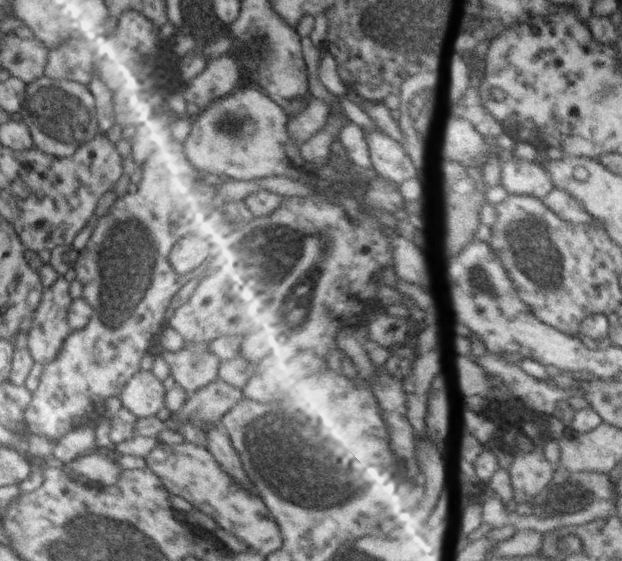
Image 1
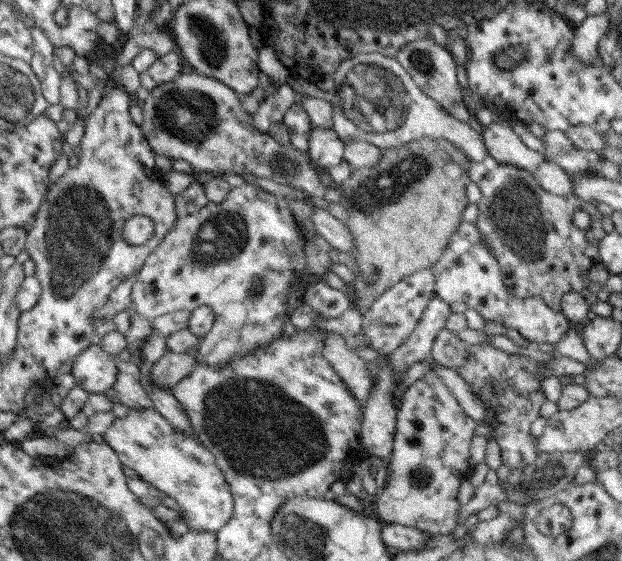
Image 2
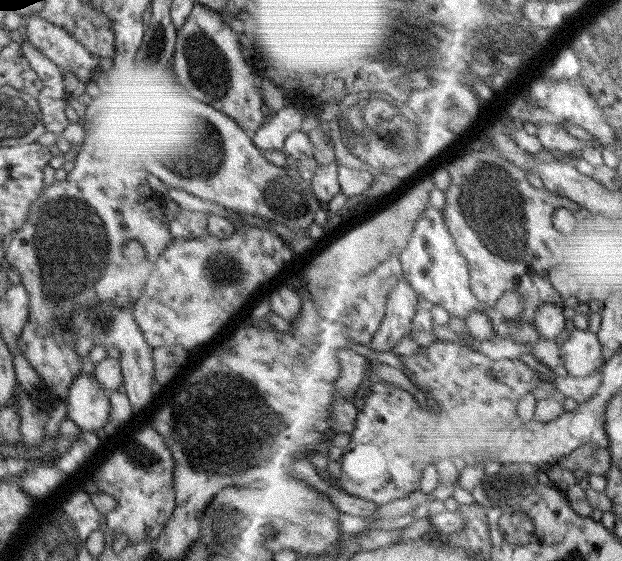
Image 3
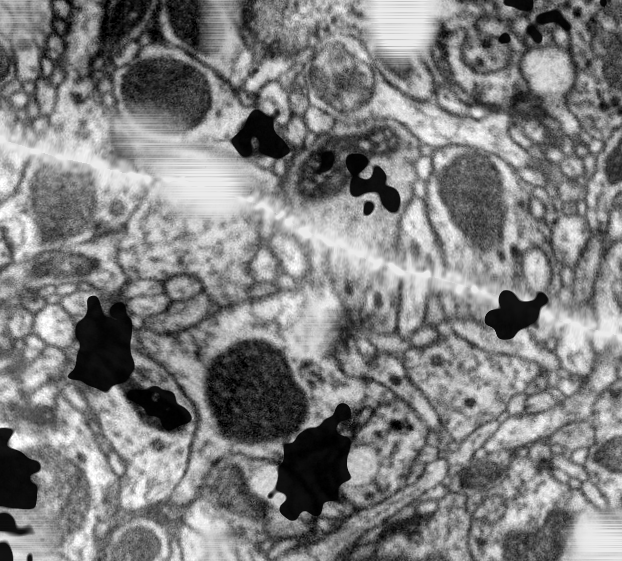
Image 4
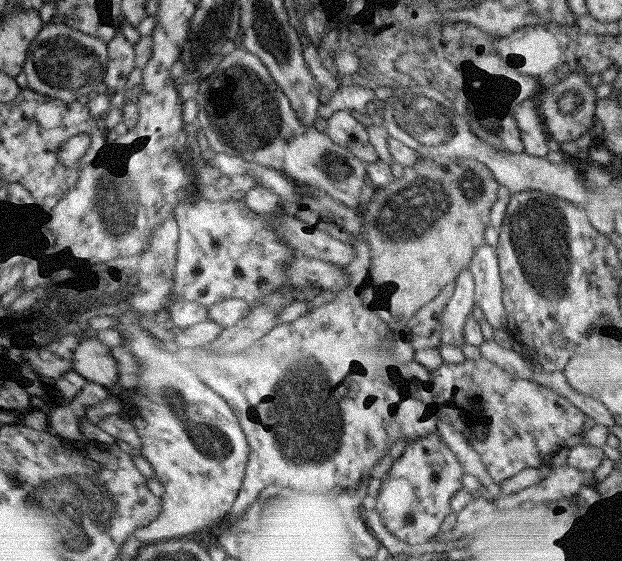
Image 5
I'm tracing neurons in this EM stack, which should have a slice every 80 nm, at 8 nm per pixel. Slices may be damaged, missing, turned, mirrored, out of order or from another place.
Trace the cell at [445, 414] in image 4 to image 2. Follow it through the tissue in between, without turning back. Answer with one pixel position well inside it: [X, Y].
[511, 385]

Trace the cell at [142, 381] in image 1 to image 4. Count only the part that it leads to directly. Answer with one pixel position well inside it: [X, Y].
[54, 325]

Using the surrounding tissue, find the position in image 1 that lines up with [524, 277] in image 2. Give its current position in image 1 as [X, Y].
[535, 302]

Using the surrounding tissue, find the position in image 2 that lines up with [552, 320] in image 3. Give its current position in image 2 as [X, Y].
[572, 311]

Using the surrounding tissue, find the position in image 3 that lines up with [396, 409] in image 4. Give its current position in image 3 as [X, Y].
[390, 407]

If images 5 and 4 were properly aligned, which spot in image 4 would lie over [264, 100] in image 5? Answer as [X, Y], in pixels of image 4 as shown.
[188, 87]

